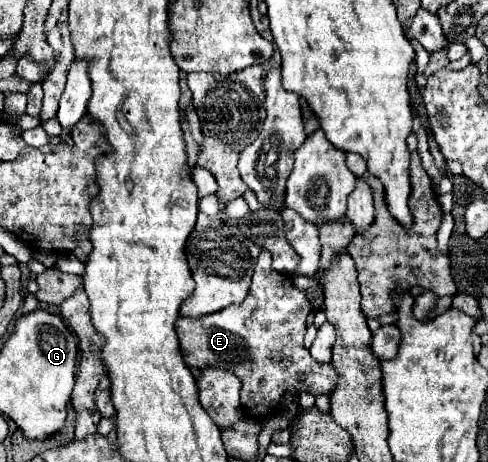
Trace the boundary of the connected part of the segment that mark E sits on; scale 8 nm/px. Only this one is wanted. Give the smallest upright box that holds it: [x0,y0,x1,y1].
[176,250,338,420]

